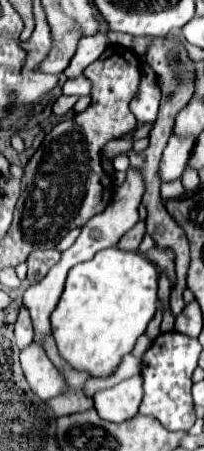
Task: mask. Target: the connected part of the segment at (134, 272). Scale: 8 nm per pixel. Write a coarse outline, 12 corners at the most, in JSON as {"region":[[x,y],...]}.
{"region":[[102,249],[50,315],[60,357],[110,377],[154,317],[156,267]]}

